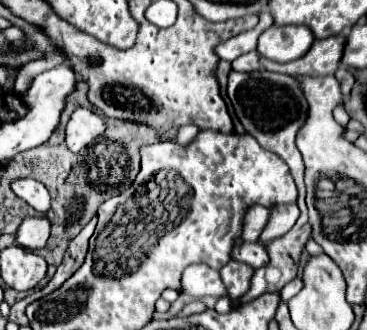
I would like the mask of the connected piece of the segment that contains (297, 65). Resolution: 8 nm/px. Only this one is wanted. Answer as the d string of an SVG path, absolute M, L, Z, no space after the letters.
M332 36L324 40L314 40L312 50L308 50L308 54L304 58L298 58L296 62L276 64L262 56L260 56L260 62L266 70L282 72L282 74L312 74L312 76L334 74L342 58L344 44L346 44L344 36Z

